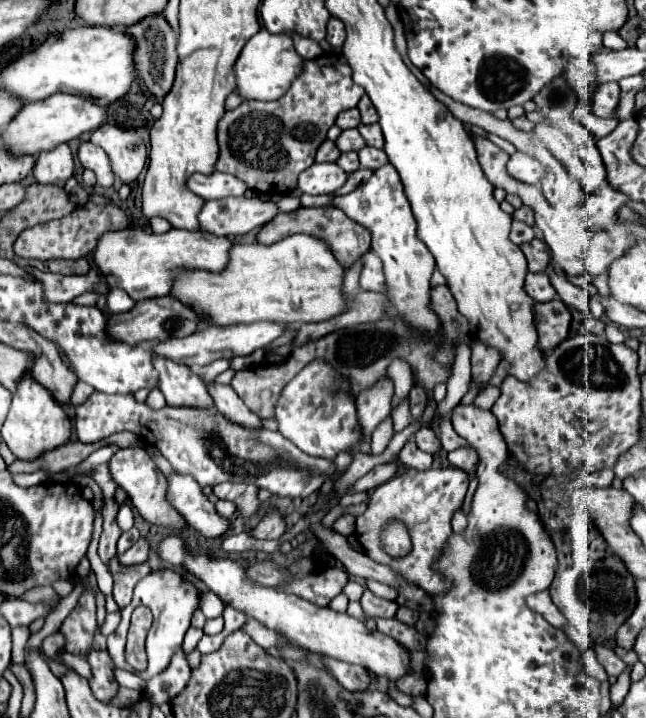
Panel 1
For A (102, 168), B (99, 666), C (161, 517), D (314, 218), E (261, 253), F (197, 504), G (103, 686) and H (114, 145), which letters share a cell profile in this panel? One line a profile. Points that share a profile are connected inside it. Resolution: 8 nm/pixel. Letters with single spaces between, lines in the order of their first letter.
A
B G
C
D
E
F
H

